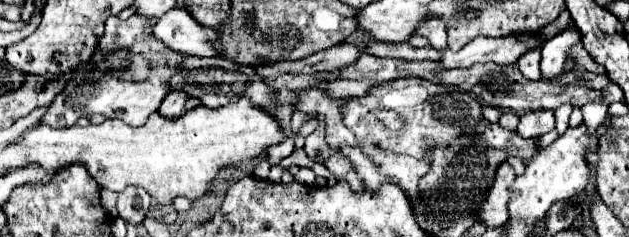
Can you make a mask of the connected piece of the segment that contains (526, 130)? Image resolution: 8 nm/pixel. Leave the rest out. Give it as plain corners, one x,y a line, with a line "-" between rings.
540,109
540,111
528,111
526,115
520,117
520,125
518,125
518,133
526,139
530,137
538,137
544,135
548,131
554,129
554,111
550,109

